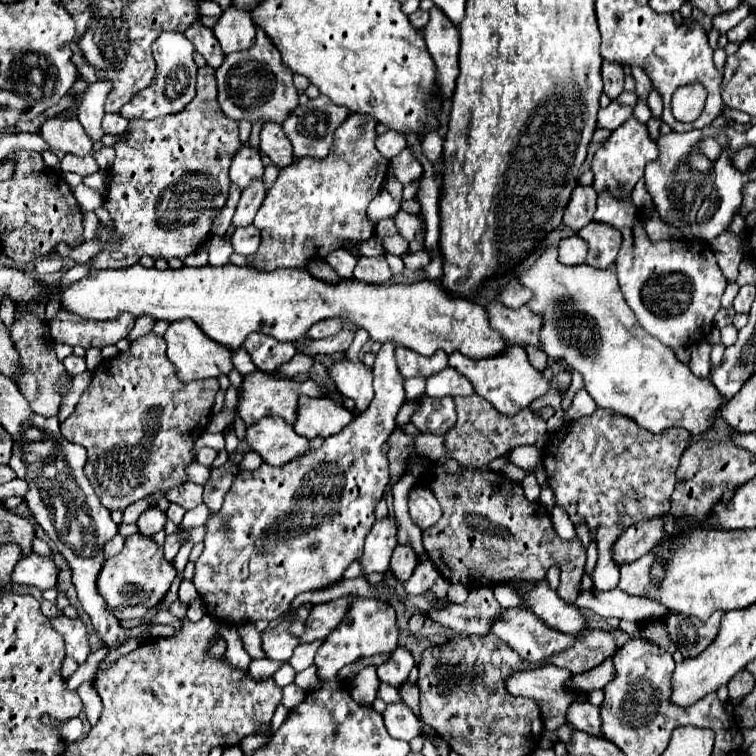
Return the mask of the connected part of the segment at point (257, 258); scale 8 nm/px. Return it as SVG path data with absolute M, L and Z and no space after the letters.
M350 114L336 130L332 152L324 160L314 158L300 158L292 166L284 168L264 198L256 218L254 226L262 234L262 244L258 252L246 262L246 266L252 266L260 272L272 272L278 268L306 268L308 260L312 258L324 258L332 250L342 248L346 242L358 244L374 236L374 224L366 214L366 208L370 200L382 190L386 172L388 172L388 160L378 154L374 146L374 126L376 118L368 118L366 114Z

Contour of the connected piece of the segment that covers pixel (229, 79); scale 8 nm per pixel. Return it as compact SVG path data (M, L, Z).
M258 28L256 44L246 52L226 56L224 64L216 70L218 102L222 112L232 120L248 122L276 122L282 124L288 114L298 106L298 92L292 84L292 74L280 60L280 52L272 46L270 38Z

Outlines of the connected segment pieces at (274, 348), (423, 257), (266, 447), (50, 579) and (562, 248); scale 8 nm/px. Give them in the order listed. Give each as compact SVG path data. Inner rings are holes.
M252 332L244 342L246 352L252 362L262 372L276 372L282 364L290 362L296 354L296 346L292 342L280 342L268 334Z
M422 249L414 254L405 254L402 256L405 268L416 271L421 270L431 261L429 253Z
M268 416L250 426L246 440L252 450L256 450L264 462L272 466L284 466L284 462L304 456L310 450L310 440L296 434L290 424L276 416Z
M32 552L28 554L28 558L18 562L18 566L12 572L12 582L30 584L38 590L48 590L56 586L56 574L58 570L50 556L38 556Z
M578 234L570 236L570 238L564 238L560 240L560 246L558 246L558 260L566 266L576 266L576 264L582 264L584 258L586 258L586 252L588 252L588 246L582 238L578 238Z

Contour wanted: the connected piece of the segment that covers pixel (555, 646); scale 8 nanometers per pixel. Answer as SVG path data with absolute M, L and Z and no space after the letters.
M508 608L504 618L492 624L490 634L504 640L528 662L546 660L552 654L570 648L574 642L570 634L560 634L560 630L544 626L534 614L520 608Z

